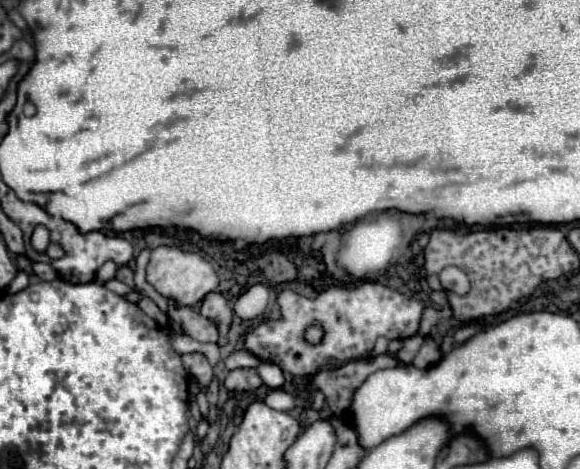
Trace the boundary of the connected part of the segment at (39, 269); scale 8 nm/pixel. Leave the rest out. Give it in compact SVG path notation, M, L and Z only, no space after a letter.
M34 263L34 273L42 281L52 281L58 277L58 271L52 265L42 265L42 263Z

